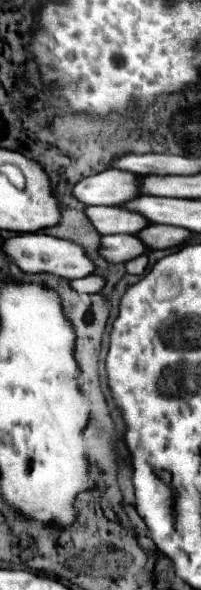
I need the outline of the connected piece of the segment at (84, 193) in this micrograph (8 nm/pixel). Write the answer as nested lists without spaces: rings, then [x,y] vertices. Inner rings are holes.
[[[106,169],[90,175],[74,185],[74,197],[84,205],[120,206],[128,199],[138,197],[138,175]]]

